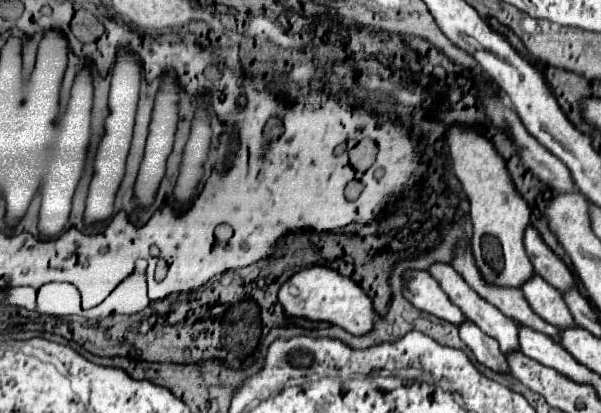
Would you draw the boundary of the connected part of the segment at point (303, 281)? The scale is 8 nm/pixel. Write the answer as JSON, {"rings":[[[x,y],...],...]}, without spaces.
{"rings":[[[311,267],[295,273],[279,291],[279,301],[289,317],[305,317],[309,321],[327,321],[351,335],[365,335],[373,329],[375,311],[371,297],[349,277],[333,273],[327,267]]]}

